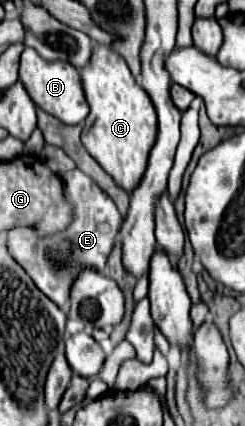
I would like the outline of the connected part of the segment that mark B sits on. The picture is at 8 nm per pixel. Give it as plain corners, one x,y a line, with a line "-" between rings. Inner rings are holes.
24,48
20,56
20,80
26,84
26,90
30,92
36,106
50,112
52,116
58,116
58,120
66,124
80,124
88,116
88,104
82,92
78,70
72,64
66,64
66,60
50,62
36,54
34,48

